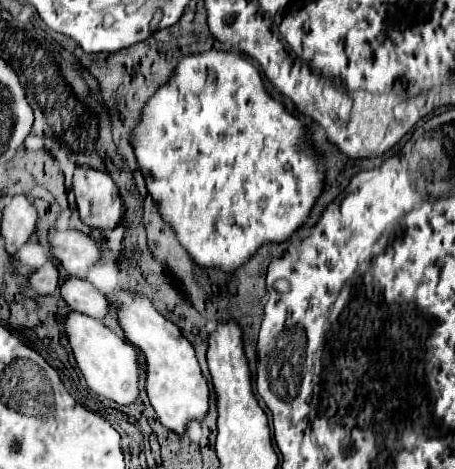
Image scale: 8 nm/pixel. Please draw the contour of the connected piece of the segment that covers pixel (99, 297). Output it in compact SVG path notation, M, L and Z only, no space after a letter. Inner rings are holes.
M66 276L64 284L60 286L60 296L68 304L68 308L88 314L92 318L104 318L112 314L112 308L106 300L104 294L100 294L90 282L76 278L76 276Z

